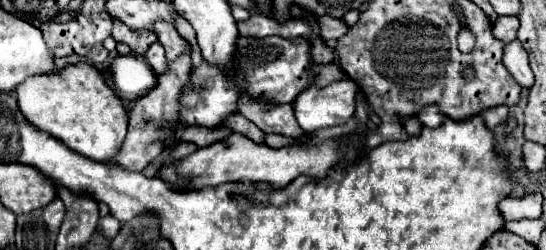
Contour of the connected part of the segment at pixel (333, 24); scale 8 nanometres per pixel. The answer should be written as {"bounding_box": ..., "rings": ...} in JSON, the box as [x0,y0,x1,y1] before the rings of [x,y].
{"bounding_box":[319,16,349,44],"rings":[[[321,16],[319,20],[319,28],[321,28],[321,38],[329,44],[335,44],[341,36],[345,36],[345,32],[349,30],[347,24],[339,18],[331,18],[331,16]]]}

